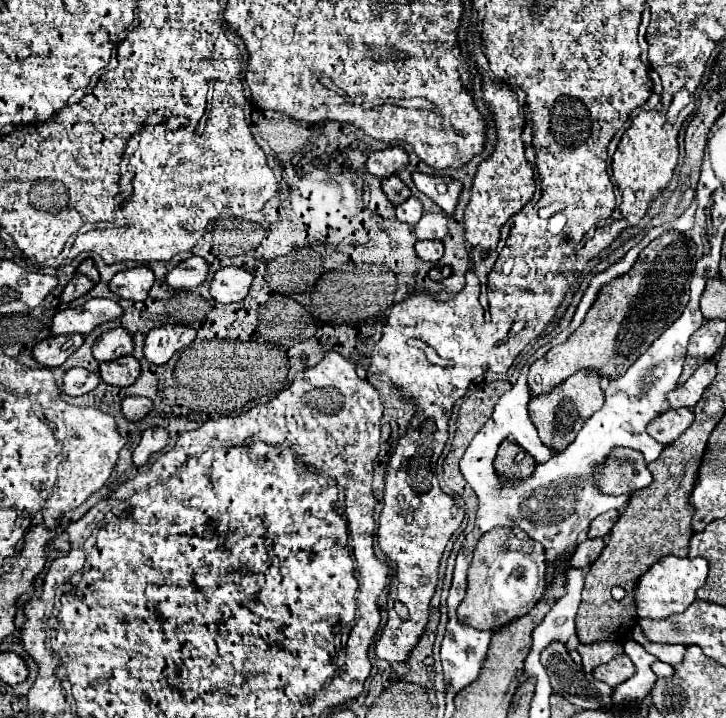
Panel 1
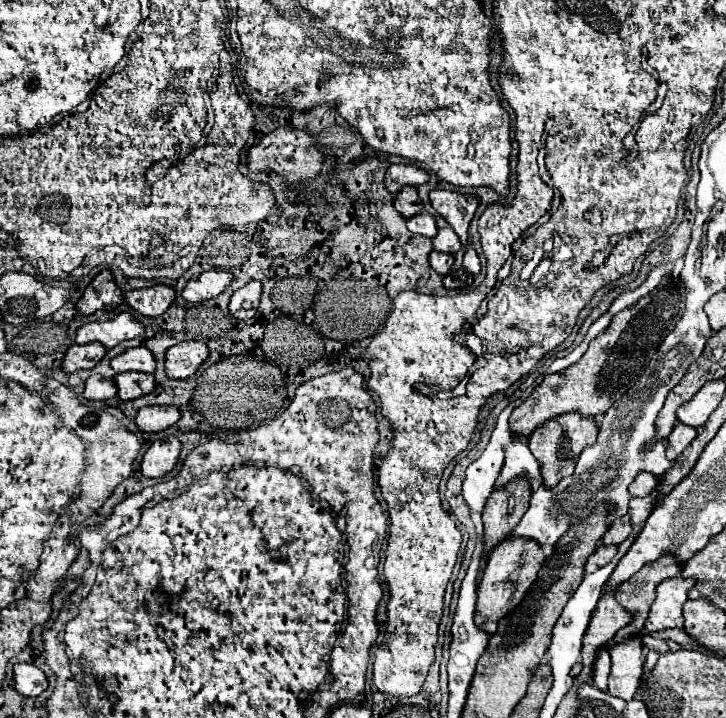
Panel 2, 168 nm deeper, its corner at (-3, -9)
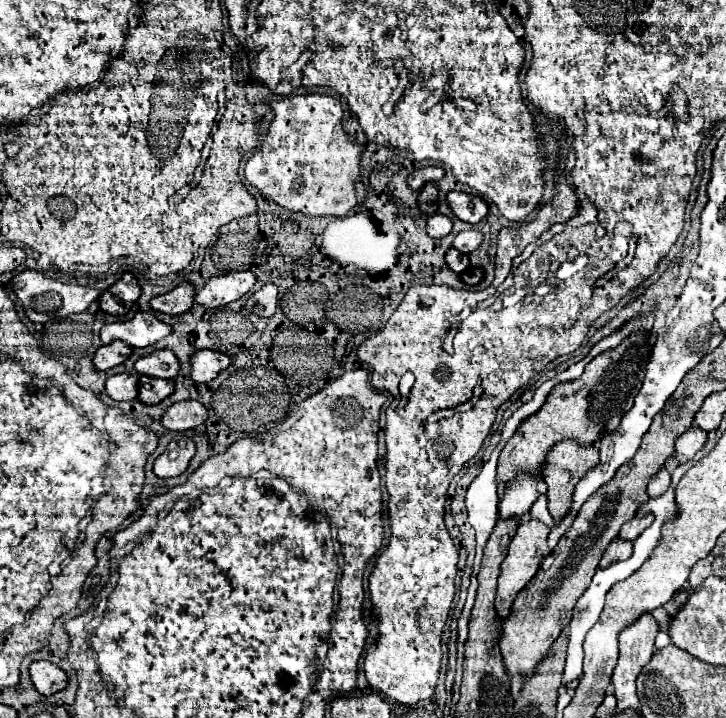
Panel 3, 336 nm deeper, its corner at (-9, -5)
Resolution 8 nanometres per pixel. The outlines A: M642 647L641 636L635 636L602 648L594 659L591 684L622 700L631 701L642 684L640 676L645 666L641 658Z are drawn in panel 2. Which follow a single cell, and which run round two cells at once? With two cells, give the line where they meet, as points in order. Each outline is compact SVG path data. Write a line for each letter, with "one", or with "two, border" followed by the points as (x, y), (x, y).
A: two, border (608, 647), (610, 657), (610, 670), (606, 681), (608, 691)

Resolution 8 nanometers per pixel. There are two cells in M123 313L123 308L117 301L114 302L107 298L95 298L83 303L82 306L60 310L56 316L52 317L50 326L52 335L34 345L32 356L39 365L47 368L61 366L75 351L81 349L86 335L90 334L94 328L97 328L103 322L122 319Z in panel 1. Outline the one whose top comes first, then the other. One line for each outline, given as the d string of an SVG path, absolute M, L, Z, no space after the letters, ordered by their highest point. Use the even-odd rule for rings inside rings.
M95 298L82 306L60 310L52 317L50 331L52 335L88 335L103 322L122 319L123 313L123 308L117 301Z
M84 334L50 335L34 345L32 356L39 365L47 368L61 366L75 351L81 349L85 338Z

